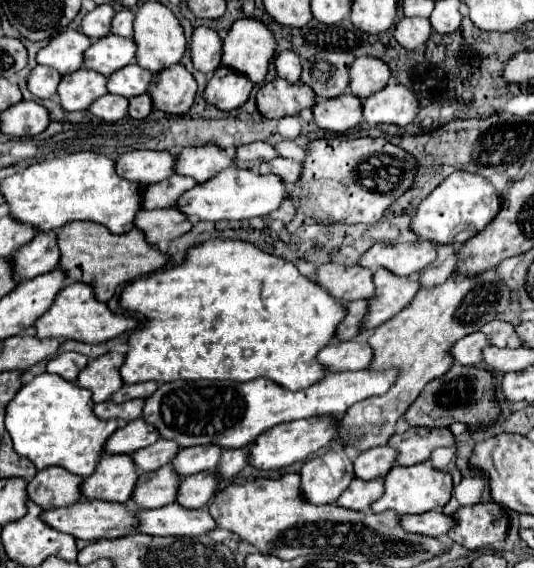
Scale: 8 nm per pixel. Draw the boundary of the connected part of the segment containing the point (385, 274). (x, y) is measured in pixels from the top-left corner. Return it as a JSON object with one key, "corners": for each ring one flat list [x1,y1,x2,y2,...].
{"corners":[[378,267,374,273,374,285,376,285,376,293,372,299,368,299,370,311,362,325,364,331,376,329,384,321,392,319,414,299,414,295,420,289,420,283,416,279,398,277,382,267]]}

